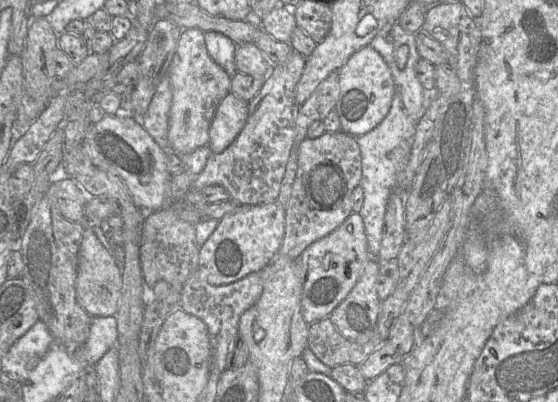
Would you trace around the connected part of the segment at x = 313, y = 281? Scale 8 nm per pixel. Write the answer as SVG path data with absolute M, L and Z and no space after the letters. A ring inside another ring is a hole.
M351 212L333 232L304 250L298 259L305 268L301 308L303 318L309 325L330 316L353 289L370 258L364 222L361 215L355 212ZM324 258L329 261L329 265L323 266Z

